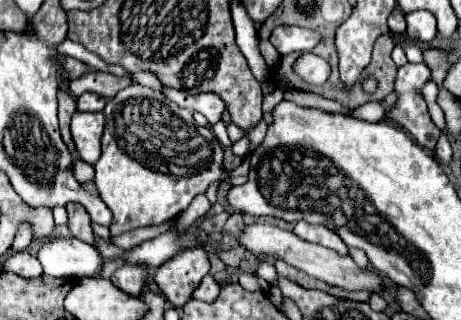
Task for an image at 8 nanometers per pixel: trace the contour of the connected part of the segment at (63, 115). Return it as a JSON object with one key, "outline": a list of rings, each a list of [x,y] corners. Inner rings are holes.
{"outline":[[[60,90],[60,92],[58,92],[58,120],[60,120],[60,134],[62,134],[62,140],[66,142],[70,154],[74,156],[74,160],[78,160],[76,146],[74,146],[72,136],[70,136],[70,130],[68,130],[68,126],[70,126],[70,118],[72,118],[74,112],[76,112],[76,100],[74,100],[74,96],[70,96],[68,92]]]}

